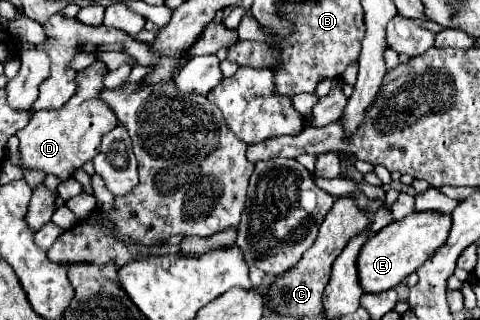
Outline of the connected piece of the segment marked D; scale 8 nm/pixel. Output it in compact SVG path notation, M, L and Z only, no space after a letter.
M102 61L92 63L78 73L78 89L60 109L34 111L30 123L20 129L16 135L20 139L20 169L22 171L40 171L44 175L54 173L60 181L68 181L76 169L86 161L92 161L96 151L100 151L102 137L116 127L114 111L98 99L102 85L102 75L106 65Z

